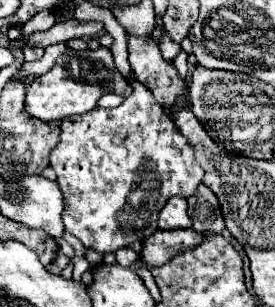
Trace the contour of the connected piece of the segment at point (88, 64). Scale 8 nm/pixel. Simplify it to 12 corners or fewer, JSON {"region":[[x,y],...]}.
{"region":[[68,51],[28,85],[40,121],[92,111],[132,85],[112,51]]}

